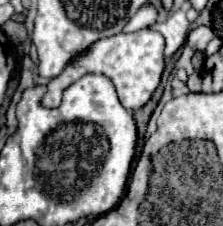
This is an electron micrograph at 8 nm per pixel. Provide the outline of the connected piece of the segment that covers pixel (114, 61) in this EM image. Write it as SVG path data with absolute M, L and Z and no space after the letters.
M138 30L132 34L116 34L110 38L102 38L96 40L88 50L76 54L64 68L64 72L56 78L52 78L48 82L48 92L42 99L42 106L46 108L56 108L62 100L62 92L64 88L68 88L68 84L76 82L76 78L82 78L84 74L106 74L112 82L144 82L144 104L152 98L154 90L160 84L162 72L164 72L164 36L156 30Z

